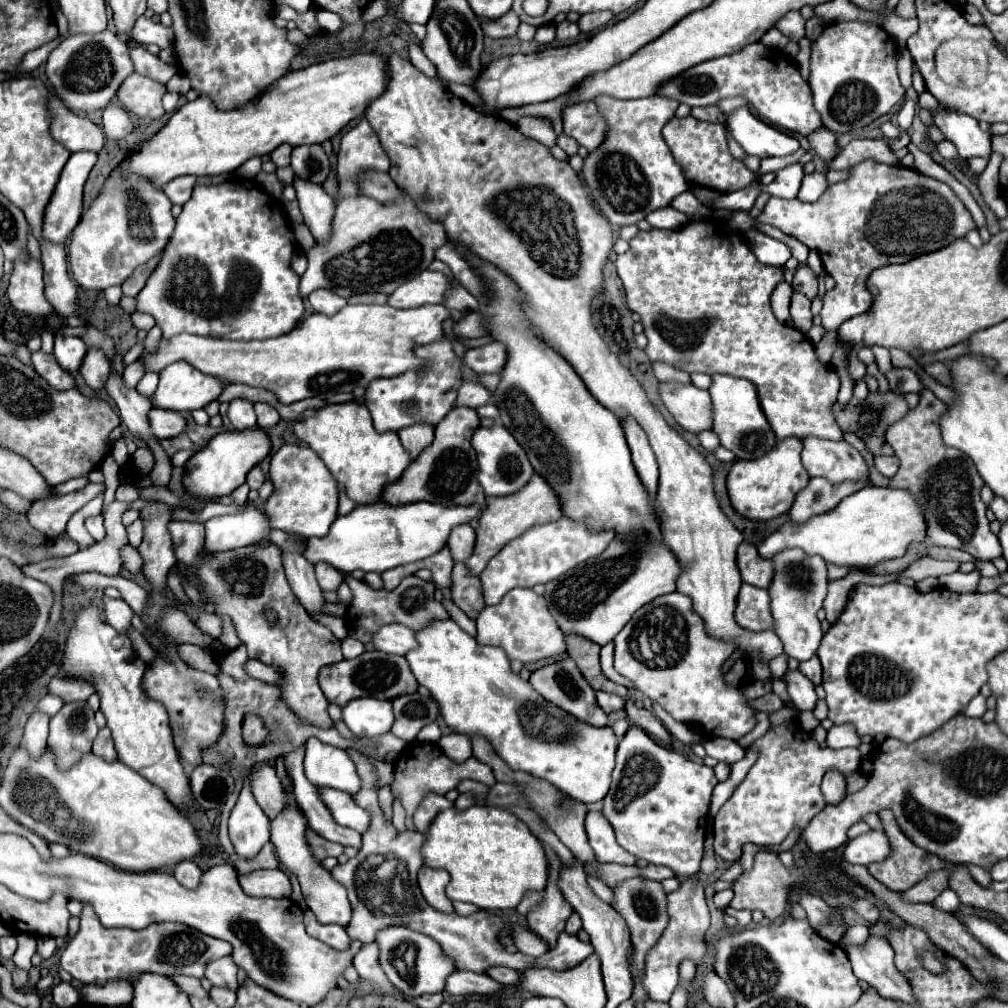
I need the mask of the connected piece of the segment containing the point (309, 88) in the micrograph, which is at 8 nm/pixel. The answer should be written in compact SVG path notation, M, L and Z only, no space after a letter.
M357 53L345 59L313 63L299 71L289 71L265 87L253 103L221 111L211 97L201 95L179 107L169 121L147 139L139 151L121 167L121 177L141 175L157 189L183 175L223 175L233 173L251 157L271 153L281 143L313 145L337 135L351 119L363 115L371 99L387 85L385 59L375 53Z

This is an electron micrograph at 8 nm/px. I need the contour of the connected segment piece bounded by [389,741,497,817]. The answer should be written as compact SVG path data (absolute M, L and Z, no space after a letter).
M413 741L397 757L397 761L395 761L395 779L389 785L389 789L391 789L393 797L401 801L407 817L413 817L415 811L417 811L417 807L425 799L425 795L429 795L429 793L445 795L447 791L457 789L457 785L463 779L473 779L473 781L479 781L479 783L483 783L487 787L493 787L497 783L491 767L485 765L485 763L481 763L479 759L469 757L465 763L455 763L455 761L447 759L445 753L441 753L441 749L437 747L437 743L419 743L419 741Z

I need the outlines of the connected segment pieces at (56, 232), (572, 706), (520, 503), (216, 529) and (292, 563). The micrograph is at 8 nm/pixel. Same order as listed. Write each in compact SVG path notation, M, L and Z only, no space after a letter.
M77 151L69 157L67 165L63 167L63 173L59 177L59 183L55 187L55 193L45 209L45 219L43 219L43 237L47 241L57 241L57 243L65 243L67 235L75 229L75 225L81 219L83 213L83 185L89 177L89 171L93 169L93 165L97 163L97 153L93 151Z
M567 653L561 655L555 663L549 663L545 667L533 671L531 677L529 677L529 683L533 685L533 689L537 689L539 695L549 699L551 703L561 707L563 711L569 711L573 717L577 717L585 723L593 723L595 727L607 725L607 715L601 711L601 707L597 703L597 697L595 697L595 691L589 687L589 683L585 681L581 671L577 669L575 661Z
M537 473L521 491L517 491L517 495L507 495L501 499L487 497L487 507L481 511L479 527L475 529L475 535L477 535L475 547L473 547L471 557L465 561L465 567L469 569L471 575L479 575L487 565L487 555L491 559L503 545L507 545L511 539L523 535L527 529L531 529L535 525L557 521L559 517L561 517L561 509L557 507L557 497L549 491L549 485Z
M249 505L243 513L223 515L205 521L205 551L219 553L239 549L265 537L269 531L261 509Z
M275 531L269 537L283 551L285 575L287 575L287 581L289 581L295 597L301 601L301 605L305 607L305 611L309 615L323 615L325 597L323 597L321 587L317 585L315 569L301 555L303 547L305 547L305 539L289 537L283 531Z

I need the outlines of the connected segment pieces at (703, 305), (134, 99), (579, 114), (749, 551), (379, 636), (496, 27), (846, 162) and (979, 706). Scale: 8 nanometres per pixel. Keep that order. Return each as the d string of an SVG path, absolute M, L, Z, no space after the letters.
M691 221L677 231L651 229L639 231L629 241L629 251L617 255L617 273L627 293L627 305L639 313L647 347L645 353L651 361L669 363L681 371L705 373L705 375L731 375L743 377L757 387L759 403L767 421L771 423L777 439L815 435L821 439L841 439L841 429L833 423L829 405L837 399L839 377L831 367L823 367L815 357L813 343L795 327L779 323L771 311L771 293L785 281L783 271L777 267L765 267L757 263L753 251L749 251L743 235L729 225L711 221Z
M131 73L117 89L117 99L121 101L125 111L149 119L159 119L165 113L161 105L163 95L165 95L163 83L157 83L137 73Z
M593 101L579 103L563 111L563 133L573 137L587 151L595 151L605 141L607 123Z
M741 543L737 551L737 567L741 571L741 579L749 585L757 585L767 589L773 581L773 563L765 561L757 555L757 549L751 543Z
M391 623L391 625L383 625L373 635L373 645L375 645L375 649L385 651L389 655L407 655L419 643L415 639L413 629L409 629L407 625L401 625L401 623Z
M509 11L495 21L481 21L481 27L487 37L513 37L517 35L519 23L519 17L513 11Z
M855 139L829 163L829 169L847 171L849 167L853 167L855 163L859 163L863 159L875 159L885 165L899 165L899 159L889 149L887 141L883 141L883 139Z
M979 693L977 697L973 697L971 701L969 701L969 705L965 707L965 715L969 715L969 717L981 717L985 711L987 711L987 703L985 703L987 699Z

